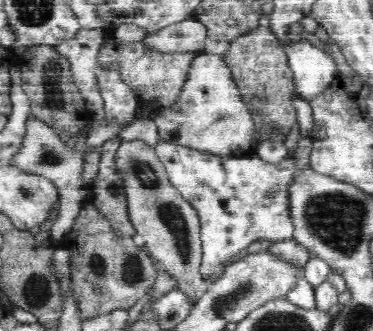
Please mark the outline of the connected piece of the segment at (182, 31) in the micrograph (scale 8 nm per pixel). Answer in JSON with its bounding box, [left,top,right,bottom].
[144,17,206,51]

